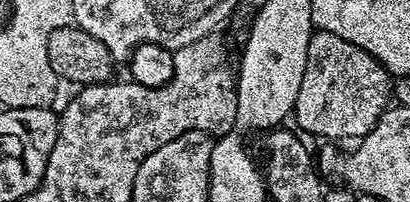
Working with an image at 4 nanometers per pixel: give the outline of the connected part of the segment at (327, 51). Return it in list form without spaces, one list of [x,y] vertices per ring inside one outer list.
[[[314,31],[307,46],[307,70],[303,74],[303,86],[299,86],[297,105],[292,110],[292,115],[297,116],[296,127],[302,133],[310,132],[311,135],[322,136],[325,140],[357,142],[372,130],[375,122],[379,122],[379,118],[390,104],[391,74],[374,56],[367,54],[367,50],[347,42],[347,38],[339,38],[330,32]]]

